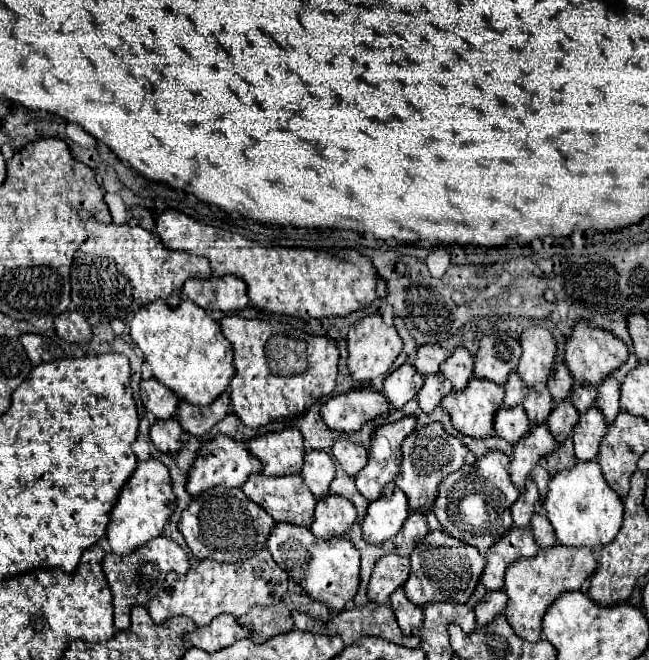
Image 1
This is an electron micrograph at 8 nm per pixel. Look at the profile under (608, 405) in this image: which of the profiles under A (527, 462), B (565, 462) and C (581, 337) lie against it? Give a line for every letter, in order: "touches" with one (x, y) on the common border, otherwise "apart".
A: apart
B: apart
C: touches (604, 380)

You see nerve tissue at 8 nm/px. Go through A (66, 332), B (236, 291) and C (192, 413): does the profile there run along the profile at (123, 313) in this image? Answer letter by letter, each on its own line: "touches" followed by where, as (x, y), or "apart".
A: touches (82, 314)
B: touches (193, 278)
C: apart

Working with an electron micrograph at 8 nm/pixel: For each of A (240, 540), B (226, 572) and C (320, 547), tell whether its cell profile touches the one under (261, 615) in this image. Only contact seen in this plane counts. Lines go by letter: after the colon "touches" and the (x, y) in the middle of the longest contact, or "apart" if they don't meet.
A: apart
B: touches (263, 605)
C: touches (314, 599)

